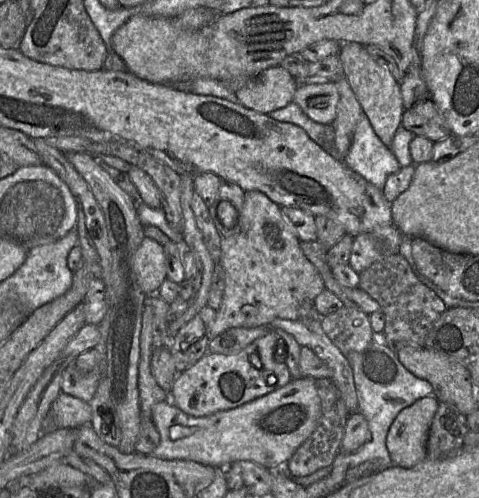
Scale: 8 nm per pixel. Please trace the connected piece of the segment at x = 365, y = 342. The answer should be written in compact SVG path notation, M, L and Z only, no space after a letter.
M343 306L322 318L321 328L330 341L345 355L365 350L374 340L369 315L351 307Z

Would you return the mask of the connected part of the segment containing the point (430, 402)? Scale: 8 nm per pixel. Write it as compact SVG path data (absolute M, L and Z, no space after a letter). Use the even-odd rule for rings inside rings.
M428 396L404 408L391 424L386 446L395 465L412 468L427 458L429 430L439 401Z

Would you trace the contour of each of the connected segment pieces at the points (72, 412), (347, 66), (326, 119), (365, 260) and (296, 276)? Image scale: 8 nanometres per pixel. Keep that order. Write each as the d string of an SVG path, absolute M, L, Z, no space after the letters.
M60 392L50 407L58 429L78 428L91 423L91 406L88 402Z
M358 42L341 43L339 56L347 78L364 114L380 140L390 148L393 136L401 125L404 112L399 83L391 73L379 65L367 52L365 46Z
M336 82L300 84L293 97L293 102L304 114L321 124L331 124L334 121L338 101Z
M394 224L357 235L348 265L358 274L375 262L400 252L403 235Z
M244 192L238 224L221 233L220 264L225 272L225 289L216 317L206 329L209 340L234 327L269 326L276 318L309 319L315 298L324 289L321 276L305 257L298 236L282 216L281 207L264 193Z

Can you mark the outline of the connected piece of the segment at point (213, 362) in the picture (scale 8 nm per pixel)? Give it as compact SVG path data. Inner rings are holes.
M268 328L264 336L236 354L205 353L189 368L178 373L169 401L190 416L203 417L236 408L285 386L292 378L281 355L279 339L279 335Z

